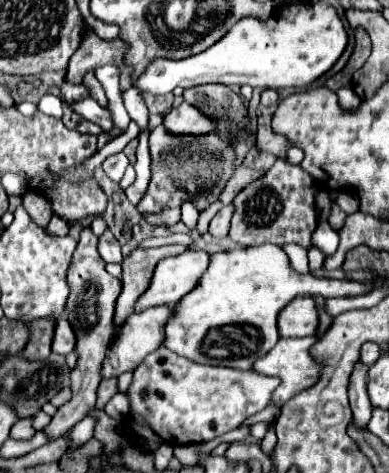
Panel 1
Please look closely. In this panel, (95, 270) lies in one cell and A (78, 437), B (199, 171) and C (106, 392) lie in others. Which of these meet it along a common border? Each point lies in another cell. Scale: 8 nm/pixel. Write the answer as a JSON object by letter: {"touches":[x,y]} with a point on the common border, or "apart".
{"A":{"touches":[81,419]},"B":"apart","C":{"touches":[96,394]}}

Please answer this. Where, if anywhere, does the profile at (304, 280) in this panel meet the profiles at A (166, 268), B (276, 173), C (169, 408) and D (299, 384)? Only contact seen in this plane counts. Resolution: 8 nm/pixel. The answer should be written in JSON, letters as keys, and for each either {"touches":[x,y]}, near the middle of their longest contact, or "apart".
{"A":{"touches":[194,286]},"B":{"touches":[264,243]},"C":{"touches":[203,363]},"D":{"touches":[265,353]}}

